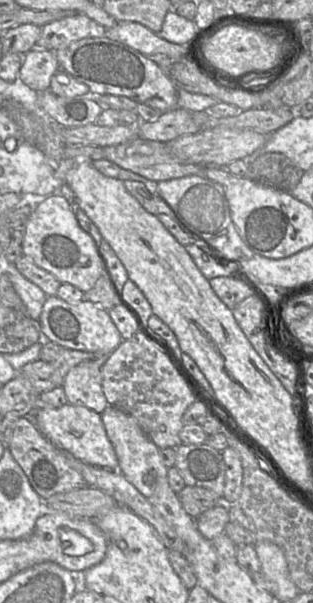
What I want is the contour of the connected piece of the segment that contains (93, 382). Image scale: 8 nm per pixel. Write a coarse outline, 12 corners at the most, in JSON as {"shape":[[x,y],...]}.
{"shape":[[99,366],[71,368],[62,382],[68,403],[101,414],[108,402]]}

